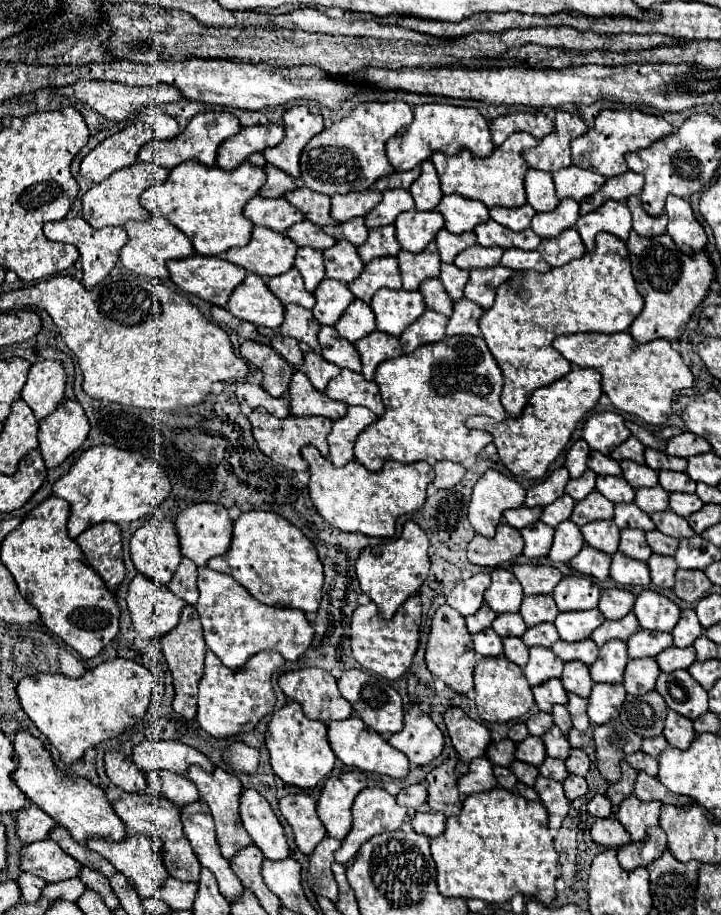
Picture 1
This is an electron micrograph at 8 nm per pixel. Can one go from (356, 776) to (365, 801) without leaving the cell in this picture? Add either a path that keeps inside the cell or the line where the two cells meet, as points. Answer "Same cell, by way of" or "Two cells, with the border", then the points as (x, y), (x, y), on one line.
Two cells, with the border (342, 840), (347, 837), (352, 827), (352, 806), (355, 797), (368, 787)

